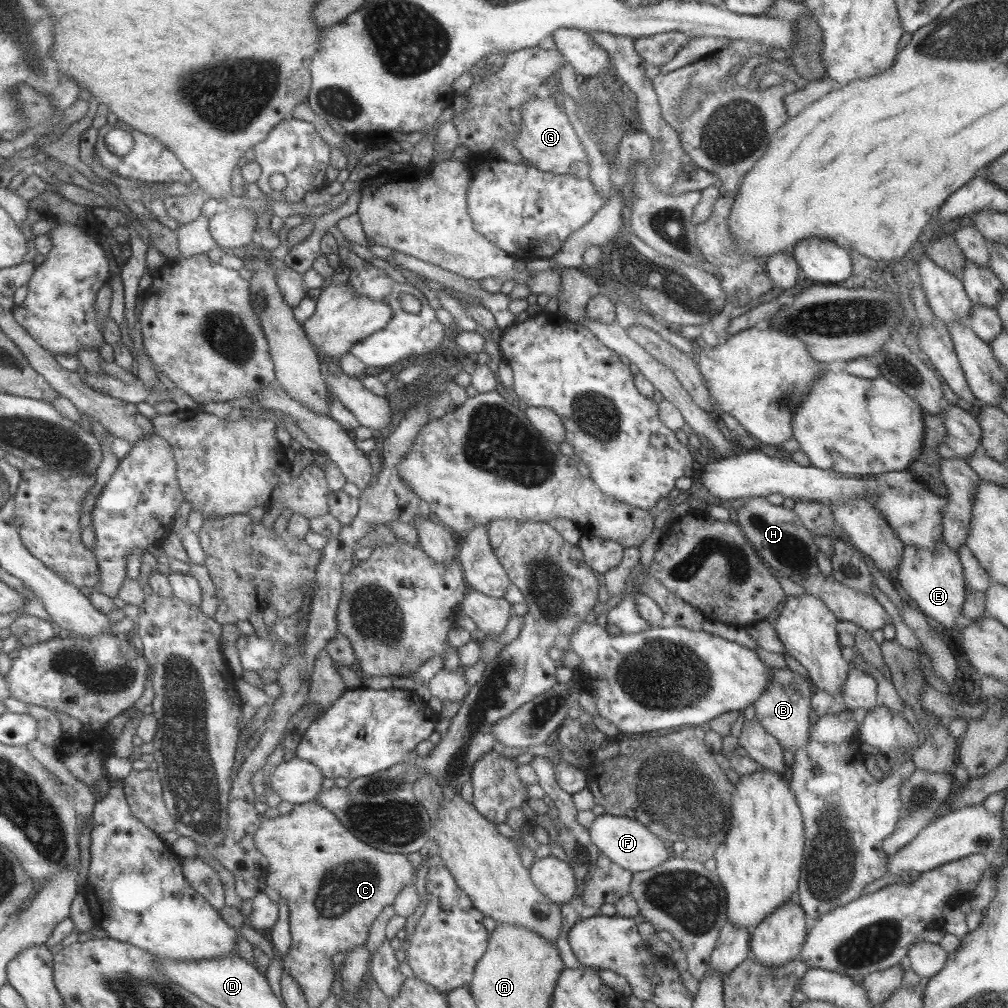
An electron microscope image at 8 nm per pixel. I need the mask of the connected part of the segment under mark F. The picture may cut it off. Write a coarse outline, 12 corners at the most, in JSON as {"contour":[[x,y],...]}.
{"contour":[[604,813],[588,835],[632,873],[670,857],[665,844],[632,818]]}

